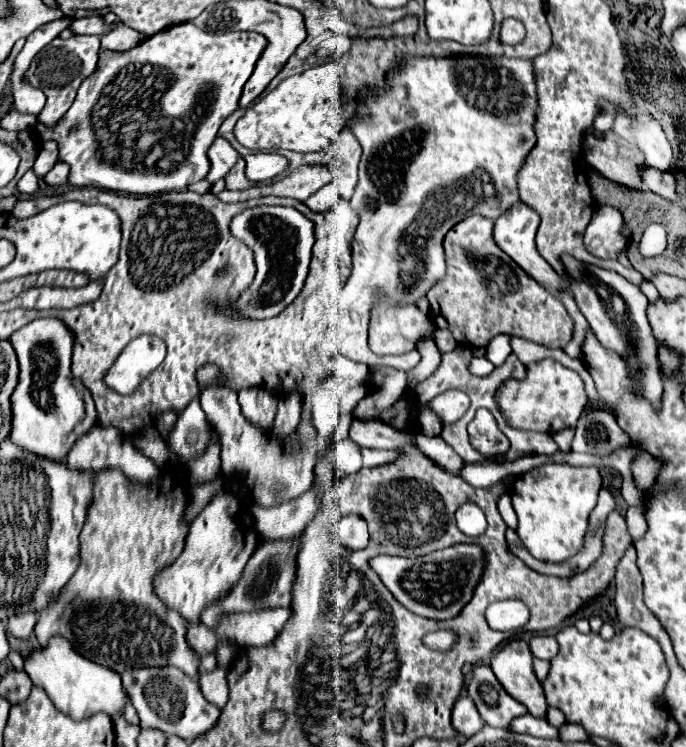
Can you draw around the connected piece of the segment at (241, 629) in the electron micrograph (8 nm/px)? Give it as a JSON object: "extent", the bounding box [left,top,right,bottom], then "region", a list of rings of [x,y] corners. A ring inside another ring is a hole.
{"extent":[224,608,292,646],"region":[[[270,608],[270,610],[258,610],[240,614],[238,622],[232,618],[224,618],[224,636],[236,640],[244,646],[264,646],[270,644],[288,618],[292,616],[292,608]]]}

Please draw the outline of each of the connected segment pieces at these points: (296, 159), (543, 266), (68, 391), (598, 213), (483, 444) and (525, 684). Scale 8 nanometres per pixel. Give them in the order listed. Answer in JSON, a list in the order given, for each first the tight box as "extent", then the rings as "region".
[{"extent":[290,134,362,192],"region":[[[354,134],[348,138],[342,136],[340,142],[336,142],[334,150],[320,150],[320,152],[290,152],[290,166],[298,168],[300,164],[328,164],[332,172],[336,172],[338,188],[342,192],[352,192],[358,182],[358,162],[360,162],[362,148]]]},{"extent":[494,202,568,292],"region":[[[520,202],[516,208],[512,208],[512,212],[506,212],[504,216],[500,216],[500,220],[494,222],[494,240],[496,244],[530,276],[534,278],[538,284],[558,292],[558,290],[568,290],[568,280],[564,280],[538,252],[534,246],[534,236],[536,236],[536,228],[540,224],[540,218],[536,216],[536,212],[532,212],[524,202]]]},{"extent":[10,318,98,462],"region":[[[38,318],[32,320],[30,324],[26,324],[24,328],[16,330],[10,336],[10,342],[18,354],[18,362],[20,362],[20,386],[16,386],[16,392],[12,394],[12,432],[10,432],[10,440],[14,444],[18,444],[22,450],[36,454],[40,458],[46,460],[54,460],[54,462],[62,462],[66,460],[70,448],[74,446],[74,442],[88,434],[92,430],[92,426],[98,424],[96,420],[96,412],[90,400],[86,400],[86,390],[82,386],[80,380],[76,380],[72,376],[70,364],[72,364],[72,350],[74,350],[74,332],[58,318]]]},{"extent":[584,206,628,260],"region":[[[598,206],[592,214],[592,220],[590,224],[586,226],[584,230],[584,248],[600,258],[600,260],[618,260],[618,254],[626,252],[626,246],[628,246],[628,238],[622,234],[622,218],[620,214],[614,210],[614,208],[608,208],[608,206]]]},{"extent":[467,409,508,462],"region":[[[478,409],[467,431],[471,445],[488,460],[495,462],[499,454],[504,456],[508,452],[508,438],[499,430],[488,410]]]},{"extent":[490,640,548,716],"region":[[[512,640],[490,662],[492,672],[504,690],[522,702],[532,716],[544,716],[548,710],[544,690],[532,668],[532,652],[524,640]]]}]

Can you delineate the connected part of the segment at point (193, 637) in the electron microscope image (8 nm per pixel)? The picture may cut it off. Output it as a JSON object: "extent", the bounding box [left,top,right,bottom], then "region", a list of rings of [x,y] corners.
{"extent":[186,624,218,656],"region":[[[198,624],[198,626],[190,626],[186,630],[186,642],[192,652],[196,652],[198,656],[206,656],[206,654],[214,652],[214,646],[218,642],[218,634],[214,630]]]}

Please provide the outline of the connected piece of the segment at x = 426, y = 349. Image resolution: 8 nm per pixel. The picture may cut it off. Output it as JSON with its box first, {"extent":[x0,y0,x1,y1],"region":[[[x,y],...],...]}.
{"extent":[407,338,442,388],"region":[[[424,338],[418,344],[421,360],[415,368],[407,373],[408,387],[414,388],[435,372],[441,362],[442,354],[432,338]]]}

